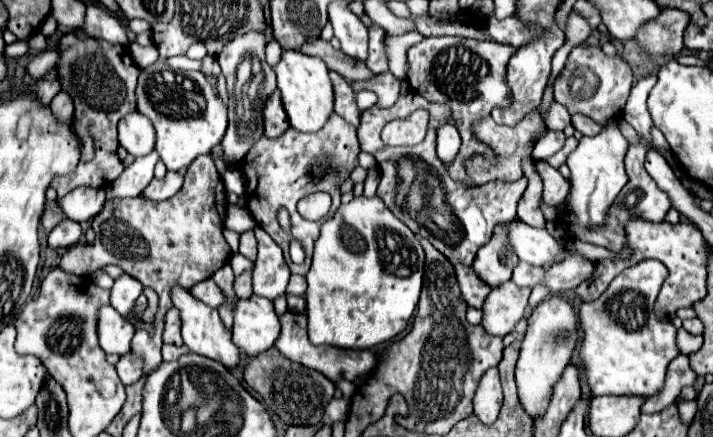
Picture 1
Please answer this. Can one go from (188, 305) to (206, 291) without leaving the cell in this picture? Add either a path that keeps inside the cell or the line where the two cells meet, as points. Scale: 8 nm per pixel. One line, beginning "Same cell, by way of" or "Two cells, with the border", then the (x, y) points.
Two cells, with the border (189, 289), (190, 294), (194, 298), (201, 300), (211, 308), (215, 308), (215, 310), (218, 309)

